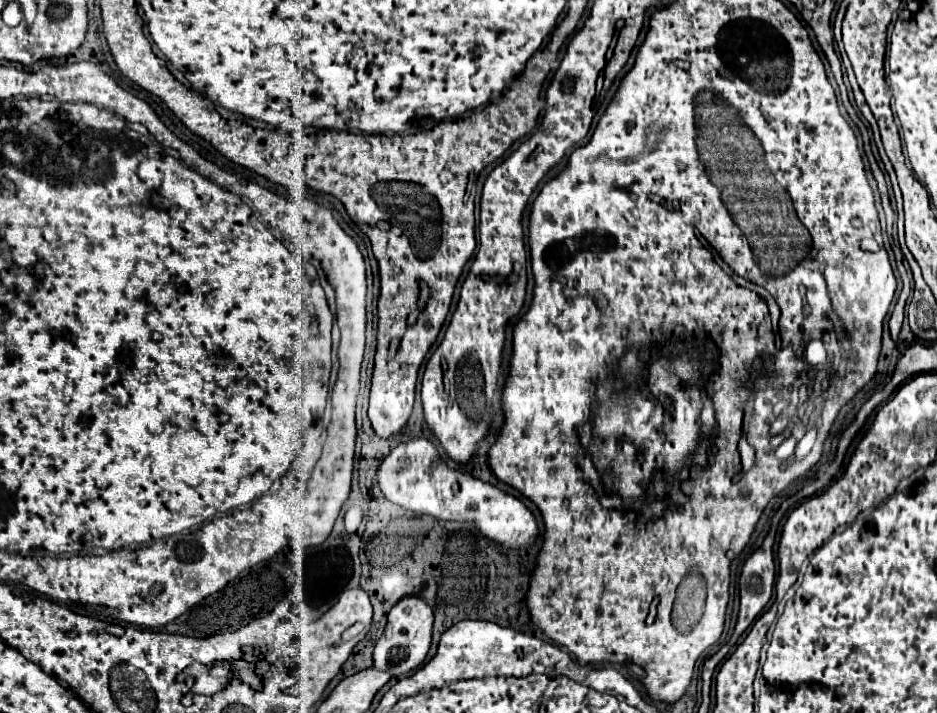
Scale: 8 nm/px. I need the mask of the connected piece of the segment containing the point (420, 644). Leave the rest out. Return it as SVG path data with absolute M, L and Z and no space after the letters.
M419 596L401 598L389 612L389 620L383 636L375 644L375 666L381 670L389 670L391 676L409 674L415 670L427 656L431 646L431 628L433 628L433 608Z

